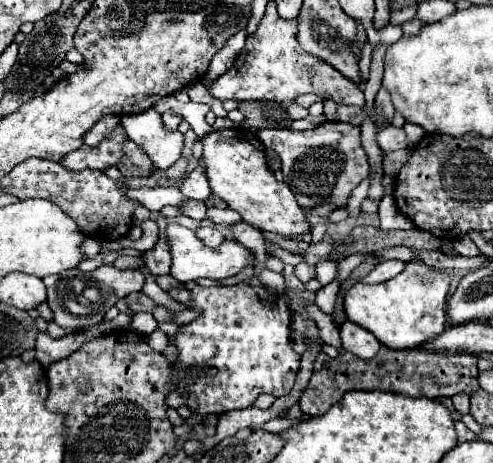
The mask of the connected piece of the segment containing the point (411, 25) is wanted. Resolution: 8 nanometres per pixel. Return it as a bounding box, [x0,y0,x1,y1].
[402,17,426,37]

